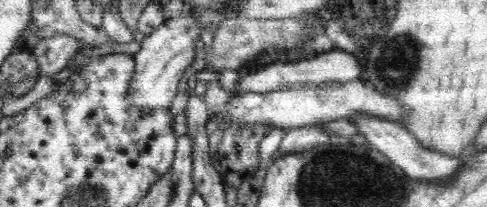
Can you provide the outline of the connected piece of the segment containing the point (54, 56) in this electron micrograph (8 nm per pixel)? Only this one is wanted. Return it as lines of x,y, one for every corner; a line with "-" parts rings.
59,33
51,39
41,39
31,54
34,54
39,62
40,76
52,76
66,68
81,48
78,38

